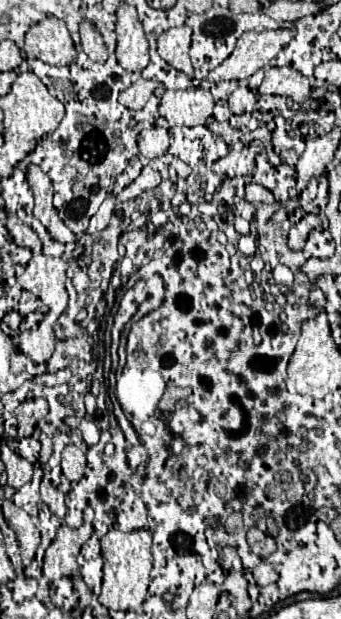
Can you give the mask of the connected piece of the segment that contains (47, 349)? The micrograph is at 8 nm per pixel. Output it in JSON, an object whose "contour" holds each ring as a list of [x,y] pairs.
{"contour":[[[38,324],[37,329],[23,331],[16,336],[20,336],[20,348],[27,351],[29,358],[50,359],[55,346],[55,336],[52,330],[46,330],[44,326]]]}

